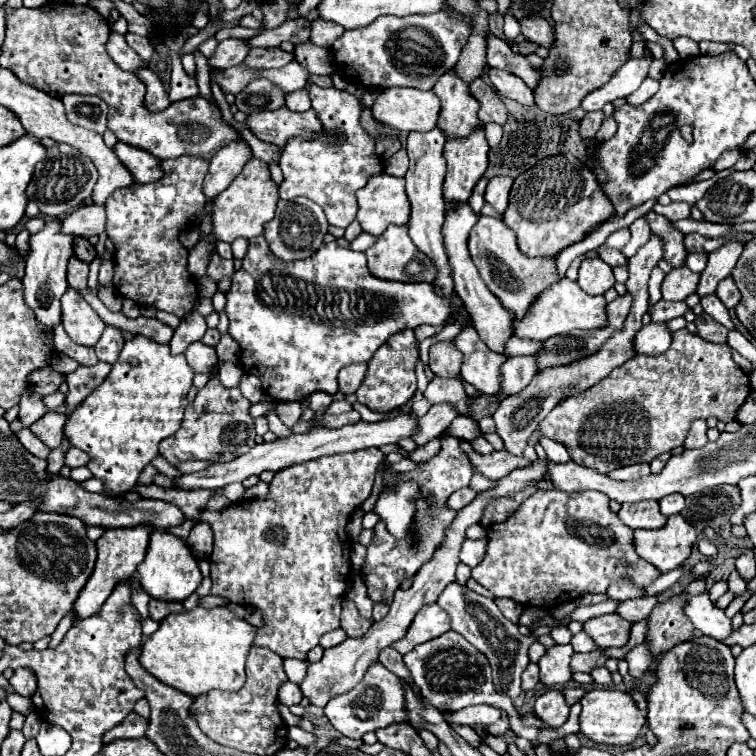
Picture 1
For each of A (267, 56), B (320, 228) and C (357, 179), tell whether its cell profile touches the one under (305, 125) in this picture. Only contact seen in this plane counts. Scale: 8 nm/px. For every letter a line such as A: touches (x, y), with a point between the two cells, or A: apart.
A: apart
B: apart
C: touches (306, 139)

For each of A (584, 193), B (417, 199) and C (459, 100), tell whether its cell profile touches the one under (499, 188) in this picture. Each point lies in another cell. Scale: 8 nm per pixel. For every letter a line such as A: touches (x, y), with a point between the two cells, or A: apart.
A: touches (508, 196)
B: apart
C: apart

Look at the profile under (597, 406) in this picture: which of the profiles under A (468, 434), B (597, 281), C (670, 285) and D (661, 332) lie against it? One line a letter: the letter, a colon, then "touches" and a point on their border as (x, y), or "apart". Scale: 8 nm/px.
A: apart
B: apart
C: apart
D: touches (660, 353)

